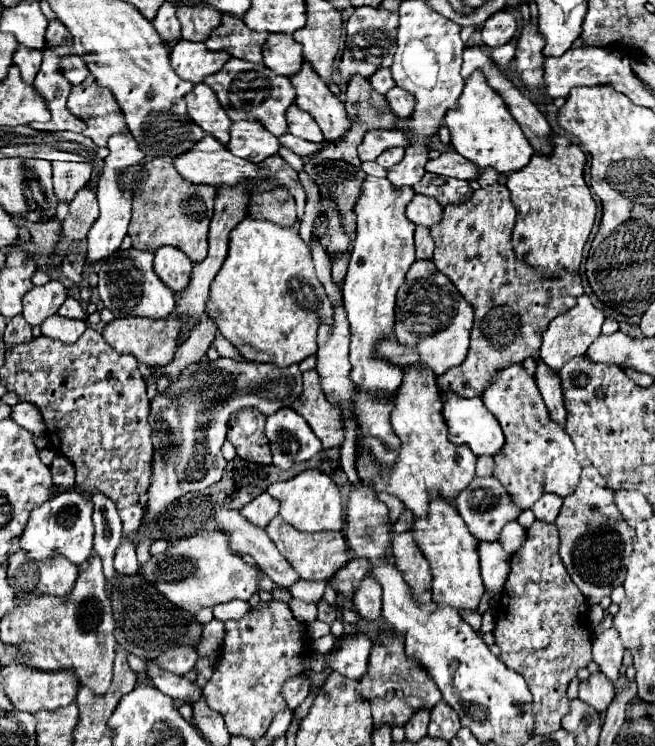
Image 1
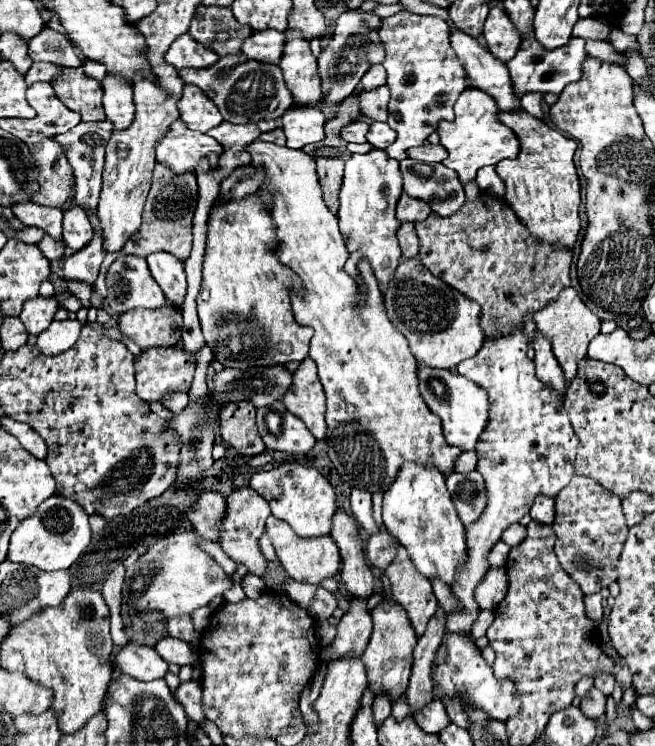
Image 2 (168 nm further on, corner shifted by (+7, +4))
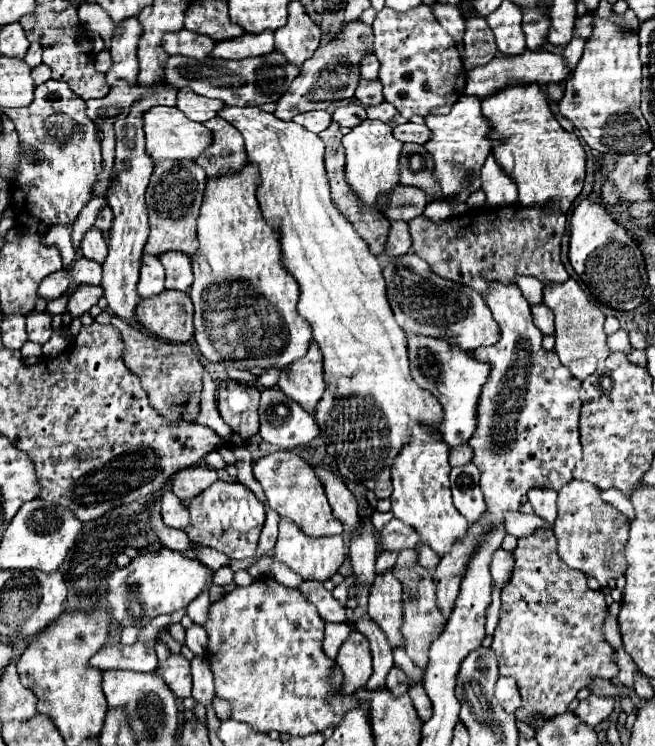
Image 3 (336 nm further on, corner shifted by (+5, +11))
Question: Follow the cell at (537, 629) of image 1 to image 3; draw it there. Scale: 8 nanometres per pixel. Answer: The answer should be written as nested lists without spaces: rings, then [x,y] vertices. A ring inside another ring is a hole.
[[[536,529],[534,533],[518,539],[514,551],[514,571],[510,581],[502,589],[502,613],[498,627],[494,631],[492,649],[498,657],[500,675],[514,677],[522,695],[522,707],[516,711],[516,717],[524,723],[530,723],[534,715],[554,717],[568,709],[570,701],[576,699],[576,693],[596,677],[614,679],[618,675],[618,665],[612,659],[614,649],[604,639],[604,617],[606,617],[606,599],[602,591],[592,591],[586,585],[586,575],[578,569],[568,567],[558,557],[558,541],[552,531]]]

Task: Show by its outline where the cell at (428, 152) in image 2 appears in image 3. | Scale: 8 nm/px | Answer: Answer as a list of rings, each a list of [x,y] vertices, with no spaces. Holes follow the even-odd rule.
[[[406,121],[402,125],[398,125],[394,129],[394,137],[402,143],[418,143],[418,145],[424,145],[430,137],[430,131],[426,129],[424,123],[412,123],[412,121]]]

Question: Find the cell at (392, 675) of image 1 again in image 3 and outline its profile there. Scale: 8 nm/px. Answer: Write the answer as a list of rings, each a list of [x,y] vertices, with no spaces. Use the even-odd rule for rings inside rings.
[[[392,569],[376,575],[368,597],[368,615],[380,625],[392,647],[402,645],[402,585],[392,575]]]

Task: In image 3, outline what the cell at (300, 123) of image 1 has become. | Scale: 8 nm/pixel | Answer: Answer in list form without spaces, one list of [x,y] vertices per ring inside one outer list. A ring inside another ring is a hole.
[[[308,111],[308,113],[296,115],[294,121],[312,133],[320,133],[330,125],[332,119],[330,119],[330,113],[326,113],[326,111]]]

